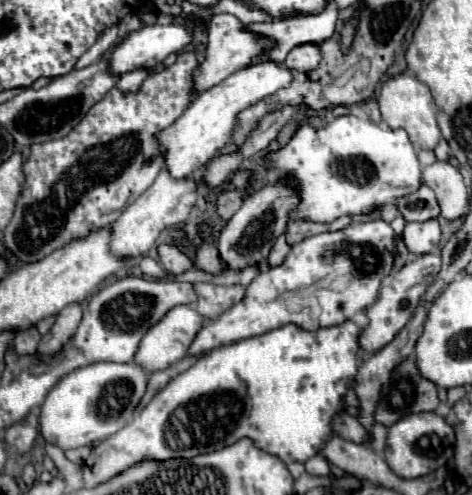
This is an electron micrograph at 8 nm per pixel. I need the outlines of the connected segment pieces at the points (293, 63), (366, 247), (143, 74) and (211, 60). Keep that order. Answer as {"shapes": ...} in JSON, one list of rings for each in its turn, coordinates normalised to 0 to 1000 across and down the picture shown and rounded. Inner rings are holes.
{"shapes":[[[[644,89],[623,97],[606,113],[602,133],[619,145],[657,145],[674,133],[674,125],[678,125],[678,97],[665,89]]],[[[814,444],[742,453],[725,469],[691,469],[623,493],[597,537],[581,537],[534,566],[513,610],[470,638],[432,651],[398,703],[398,719],[428,719],[462,699],[551,679],[602,655],[674,667],[742,646],[801,602],[805,566],[826,554],[835,509],[839,469]]],[[[284,141],[284,145],[267,145],[254,154],[254,162],[246,166],[246,178],[258,190],[275,190],[275,186],[292,186],[305,170],[305,162],[314,158],[314,141]]],[[[458,28],[441,44],[441,89],[432,121],[419,129],[419,137],[407,149],[407,186],[428,190],[432,182],[466,170],[475,158],[496,149],[500,141],[513,141],[530,133],[538,121],[547,121],[555,109],[564,109],[576,97],[572,81],[555,73],[538,73],[534,65],[521,65],[513,44],[500,40],[492,28]]]]}

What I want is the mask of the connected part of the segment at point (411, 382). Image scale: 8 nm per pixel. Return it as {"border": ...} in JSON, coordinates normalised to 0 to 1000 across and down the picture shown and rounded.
{"border":[[[877,723],[856,727],[835,743],[797,828],[797,853],[826,861],[877,832],[919,832],[928,820],[924,780],[898,768]]]}

